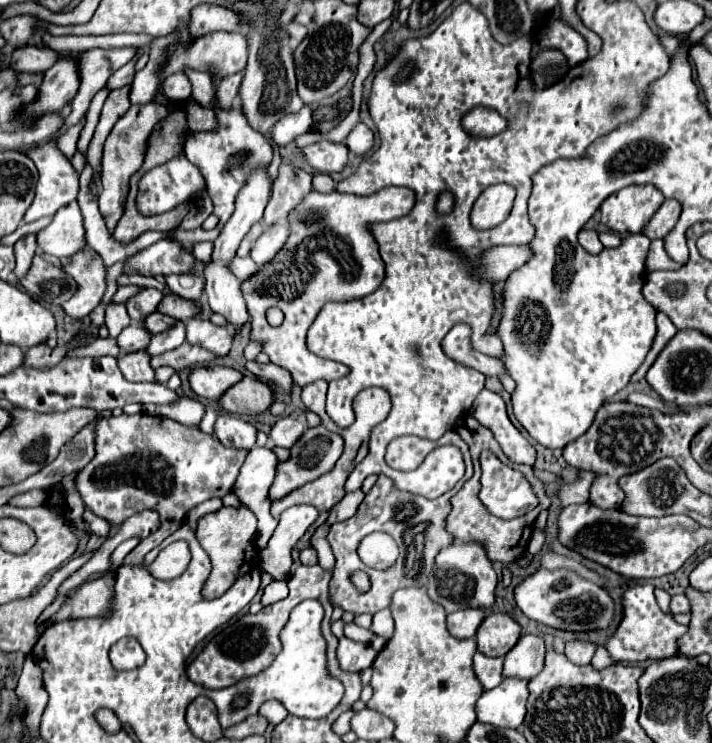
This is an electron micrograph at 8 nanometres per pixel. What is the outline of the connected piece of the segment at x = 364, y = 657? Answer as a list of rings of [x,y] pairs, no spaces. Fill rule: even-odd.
[[[342,637],[338,641],[338,663],[344,667],[344,671],[364,671],[374,663],[374,649],[370,645],[362,645],[356,641],[350,641]]]

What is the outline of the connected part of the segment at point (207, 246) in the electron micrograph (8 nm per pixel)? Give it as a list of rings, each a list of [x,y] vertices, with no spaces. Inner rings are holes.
[[[204,241],[204,243],[194,245],[194,255],[196,255],[198,261],[202,261],[202,263],[210,263],[210,251],[212,251],[212,249],[214,249],[214,243]]]

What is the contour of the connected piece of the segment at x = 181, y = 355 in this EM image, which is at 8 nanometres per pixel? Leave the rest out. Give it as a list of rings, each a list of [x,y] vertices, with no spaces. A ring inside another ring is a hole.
[[[182,343],[182,347],[176,347],[174,351],[166,351],[162,355],[150,357],[150,367],[160,367],[168,365],[174,369],[184,369],[184,367],[196,367],[206,361],[212,361],[214,355],[210,351],[204,351],[202,347],[194,347],[190,343]]]

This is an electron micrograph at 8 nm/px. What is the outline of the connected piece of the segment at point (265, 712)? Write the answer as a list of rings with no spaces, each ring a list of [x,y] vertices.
[[[276,699],[266,701],[266,703],[262,705],[262,717],[266,717],[268,723],[272,723],[272,725],[278,725],[280,721],[284,721],[286,715],[288,715],[286,707],[282,707],[282,703],[278,703]]]

